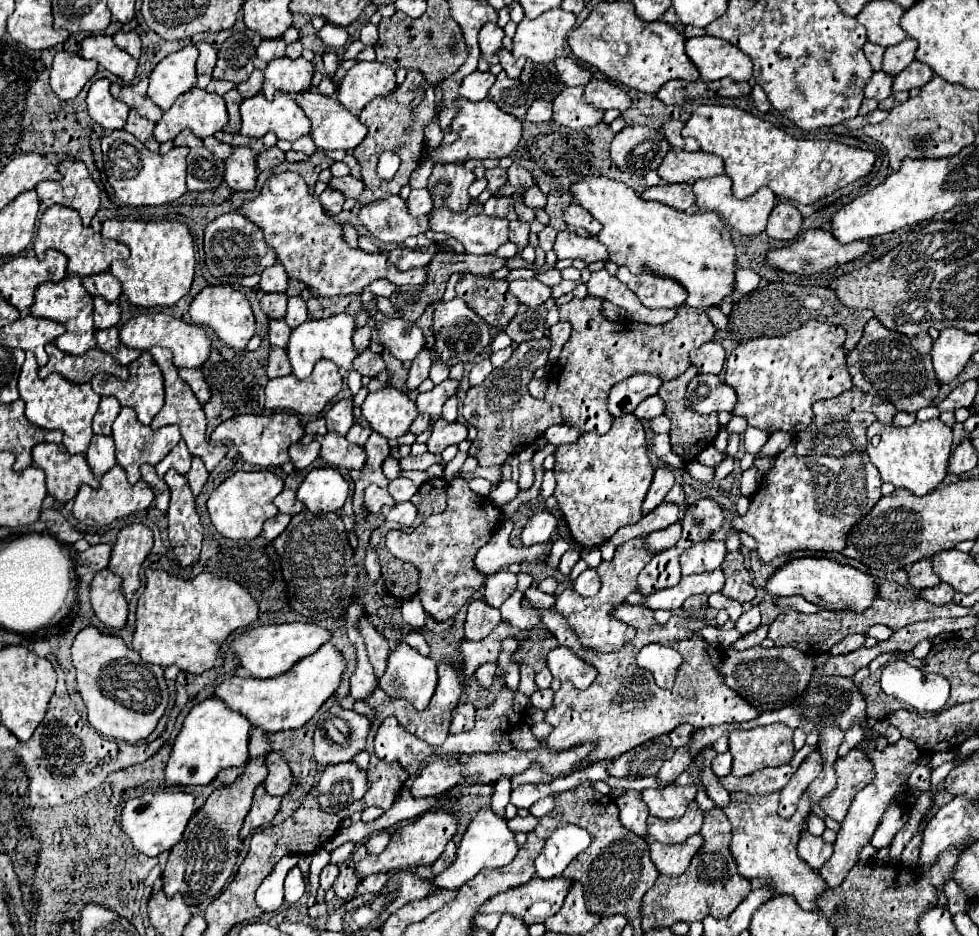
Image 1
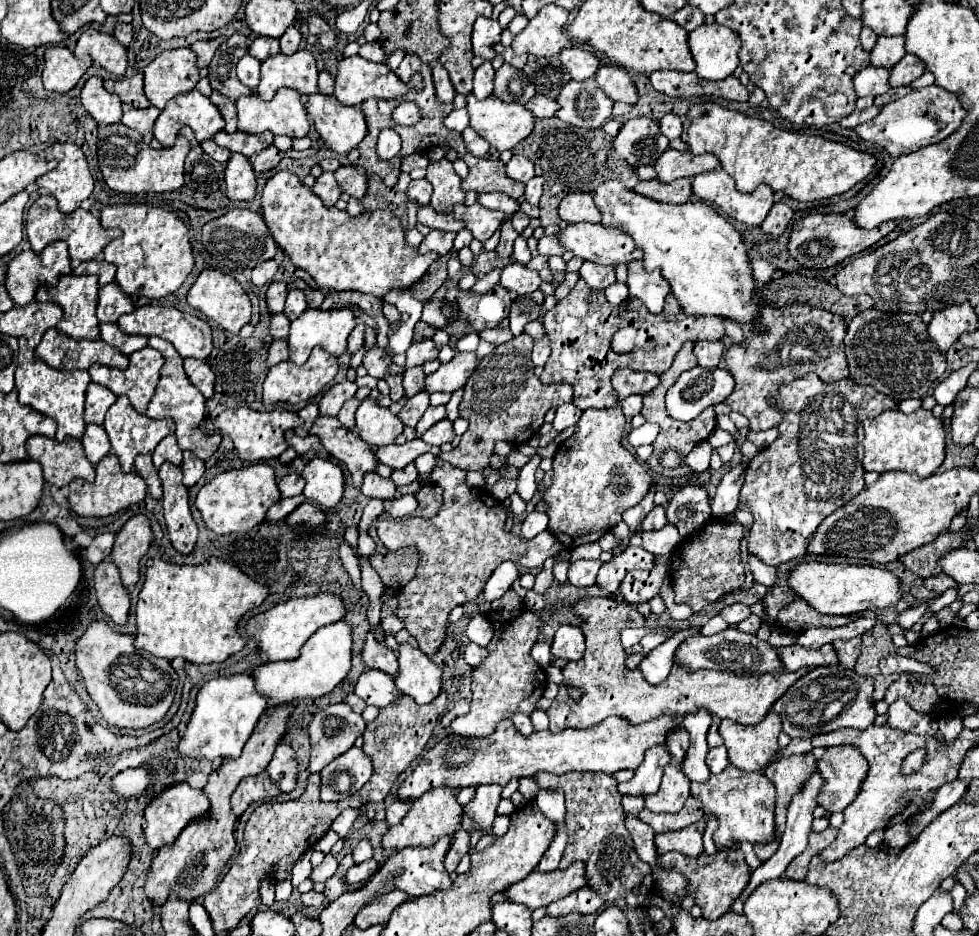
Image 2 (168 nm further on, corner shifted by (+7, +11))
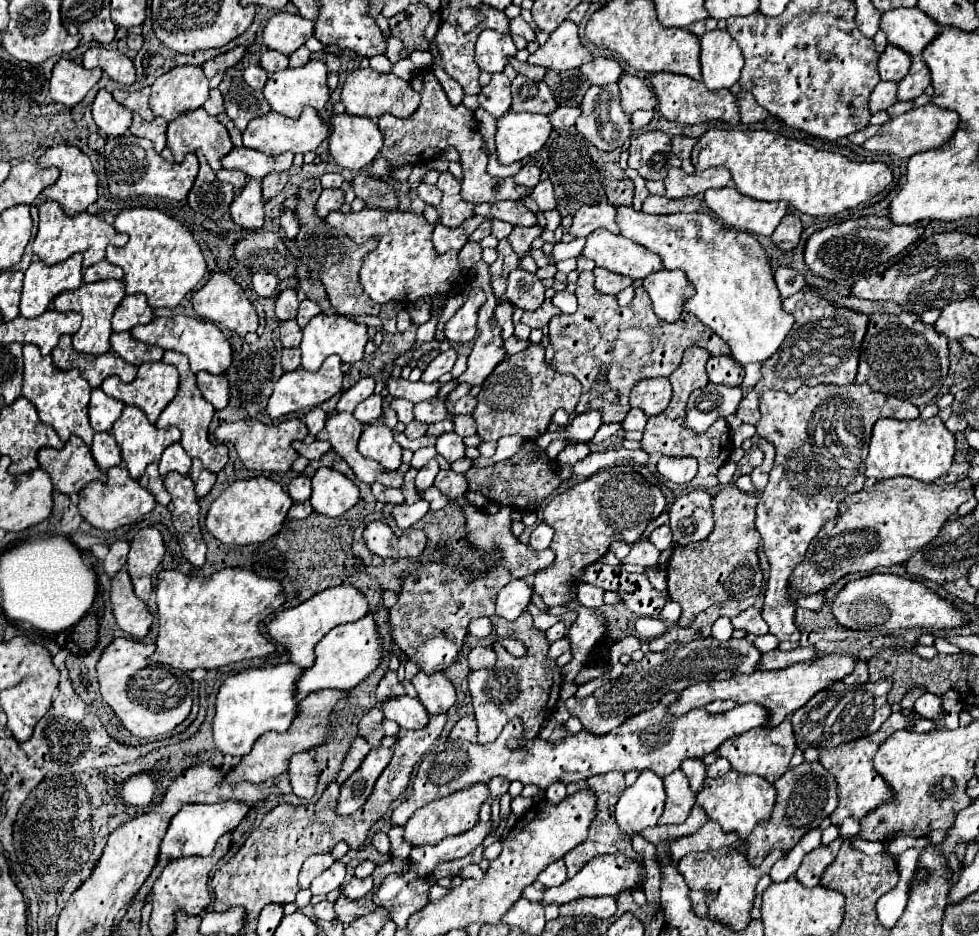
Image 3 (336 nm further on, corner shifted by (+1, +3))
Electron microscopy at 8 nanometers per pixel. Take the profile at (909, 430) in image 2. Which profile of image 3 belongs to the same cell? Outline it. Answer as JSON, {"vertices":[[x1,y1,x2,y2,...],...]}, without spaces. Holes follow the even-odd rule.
{"vertices":[[939,416,923,420,879,420,873,426,869,456,867,456,867,470,865,474,875,480,885,480,893,476,909,476,921,482,935,482,941,478,953,464,955,454,955,438,945,428]]}

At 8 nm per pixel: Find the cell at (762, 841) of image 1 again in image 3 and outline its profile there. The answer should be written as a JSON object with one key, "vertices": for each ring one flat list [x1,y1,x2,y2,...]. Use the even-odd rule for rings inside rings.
{"vertices":[[727,772,723,778,705,778,703,790,697,792,697,804,703,806,707,816,719,822,723,832,737,832,741,840,747,838,757,824,767,822,771,818,775,798,777,792,773,784,759,776,743,776,739,772]]}

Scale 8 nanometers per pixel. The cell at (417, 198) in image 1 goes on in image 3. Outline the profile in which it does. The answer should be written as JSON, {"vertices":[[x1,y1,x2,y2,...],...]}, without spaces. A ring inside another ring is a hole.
{"vertices":[[421,182,417,186,417,194,419,194,419,198,425,204,431,204,431,206,439,206,439,202,441,202,441,190,437,186,431,186,431,184]]}

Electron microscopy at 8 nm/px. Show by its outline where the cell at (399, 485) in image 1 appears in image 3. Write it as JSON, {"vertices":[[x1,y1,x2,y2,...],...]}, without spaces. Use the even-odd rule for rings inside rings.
{"vertices":[[435,460,427,462,427,464,417,472,417,478,415,478,415,486,417,486,417,490,423,492,423,490,427,490,429,486,433,486,433,480,435,480,437,472,439,472,439,464,437,464]]}

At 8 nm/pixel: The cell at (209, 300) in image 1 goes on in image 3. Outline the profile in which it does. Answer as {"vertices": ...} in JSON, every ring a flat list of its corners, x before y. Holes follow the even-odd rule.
{"vertices":[[223,272,213,274,211,280,193,294,191,304,197,316,221,324,241,338,257,330,257,312,253,304,247,300,243,288]]}

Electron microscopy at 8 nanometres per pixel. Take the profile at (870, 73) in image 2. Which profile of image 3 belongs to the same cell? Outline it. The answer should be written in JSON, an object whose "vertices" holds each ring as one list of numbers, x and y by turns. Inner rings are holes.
{"vertices":[[879,82,869,98,869,110,879,112,887,110,897,102,897,84,895,82]]}

